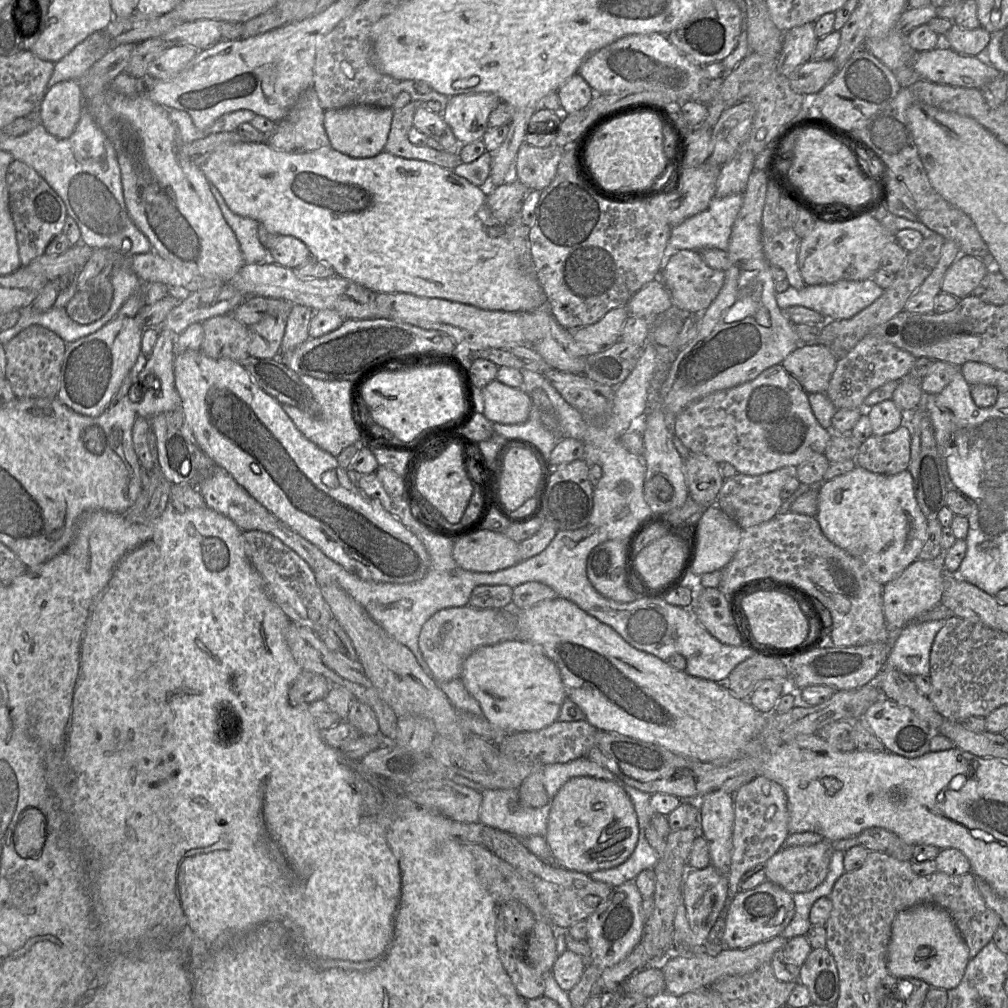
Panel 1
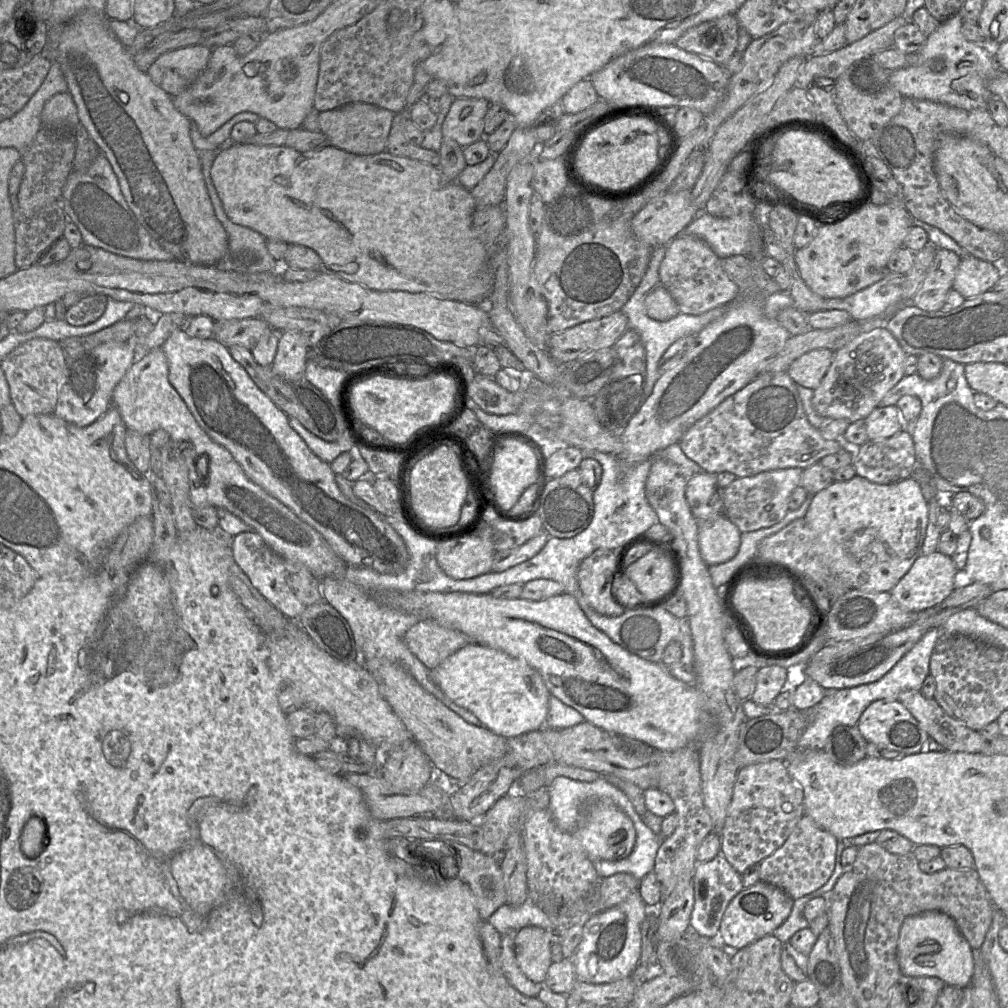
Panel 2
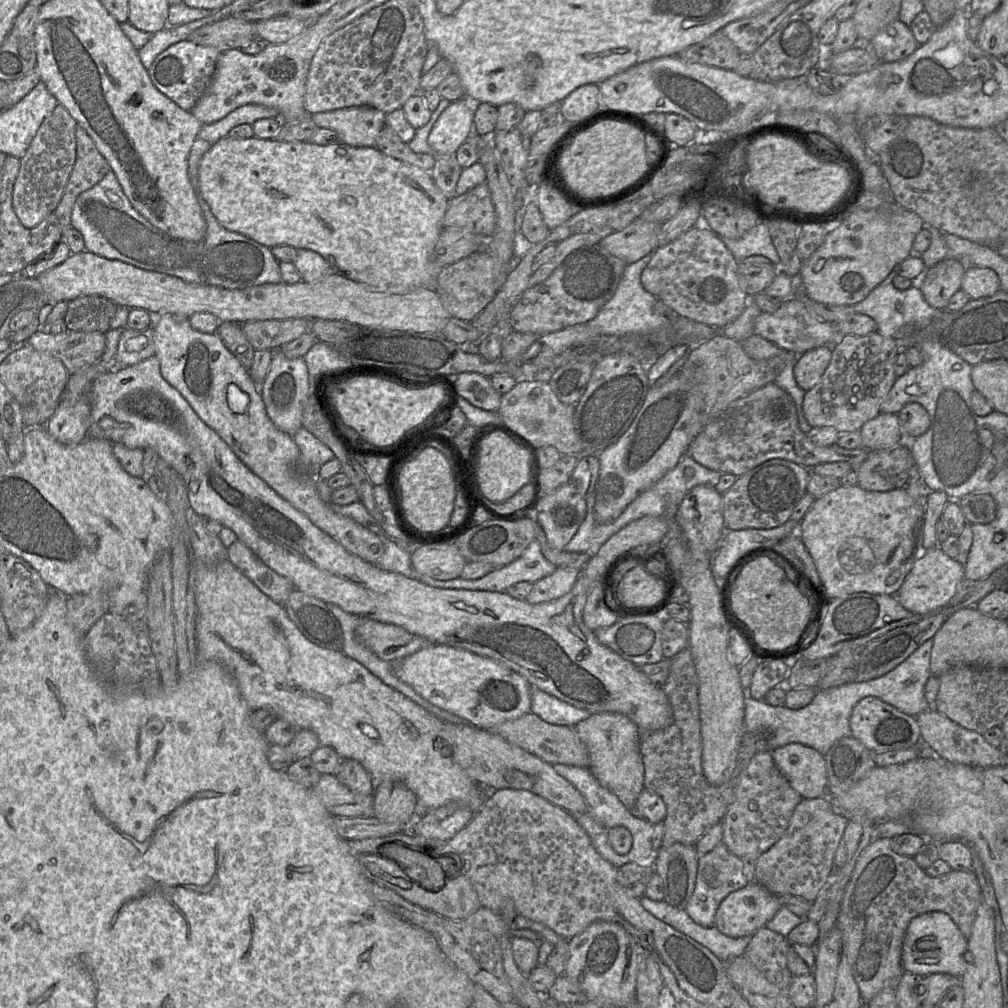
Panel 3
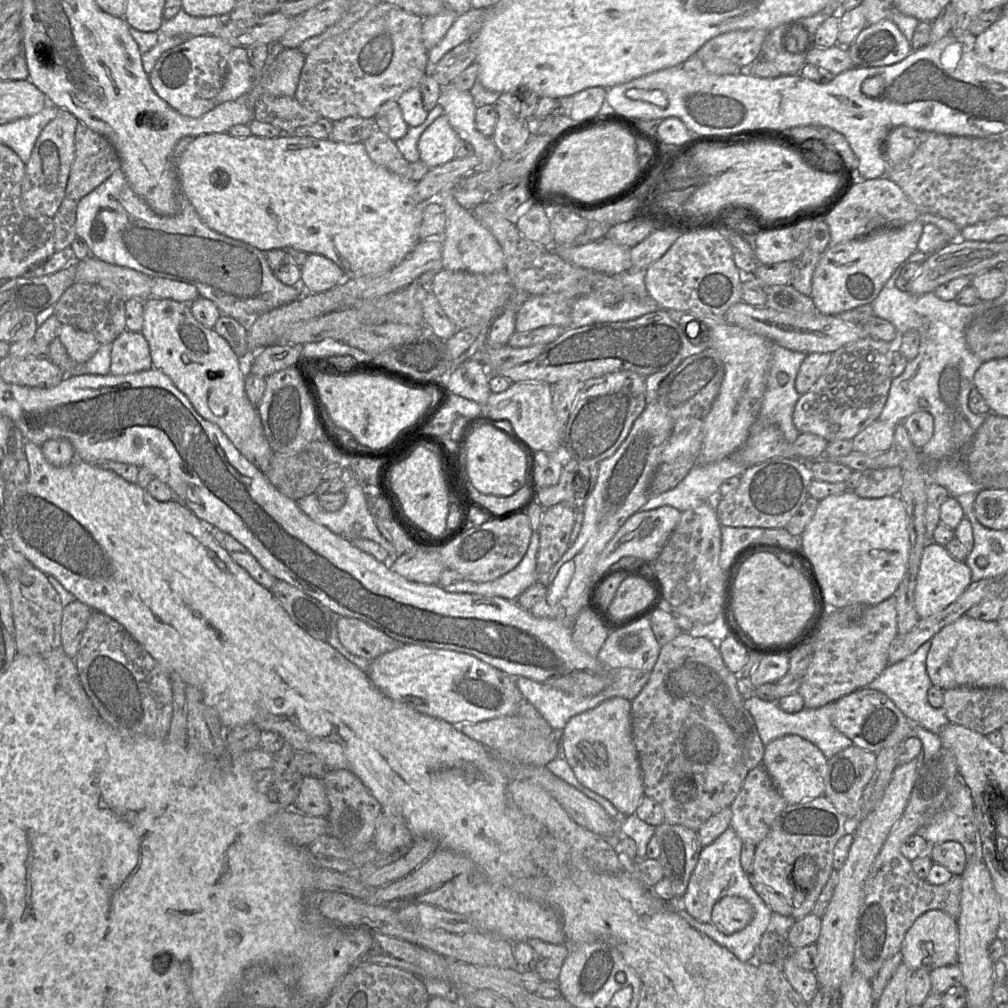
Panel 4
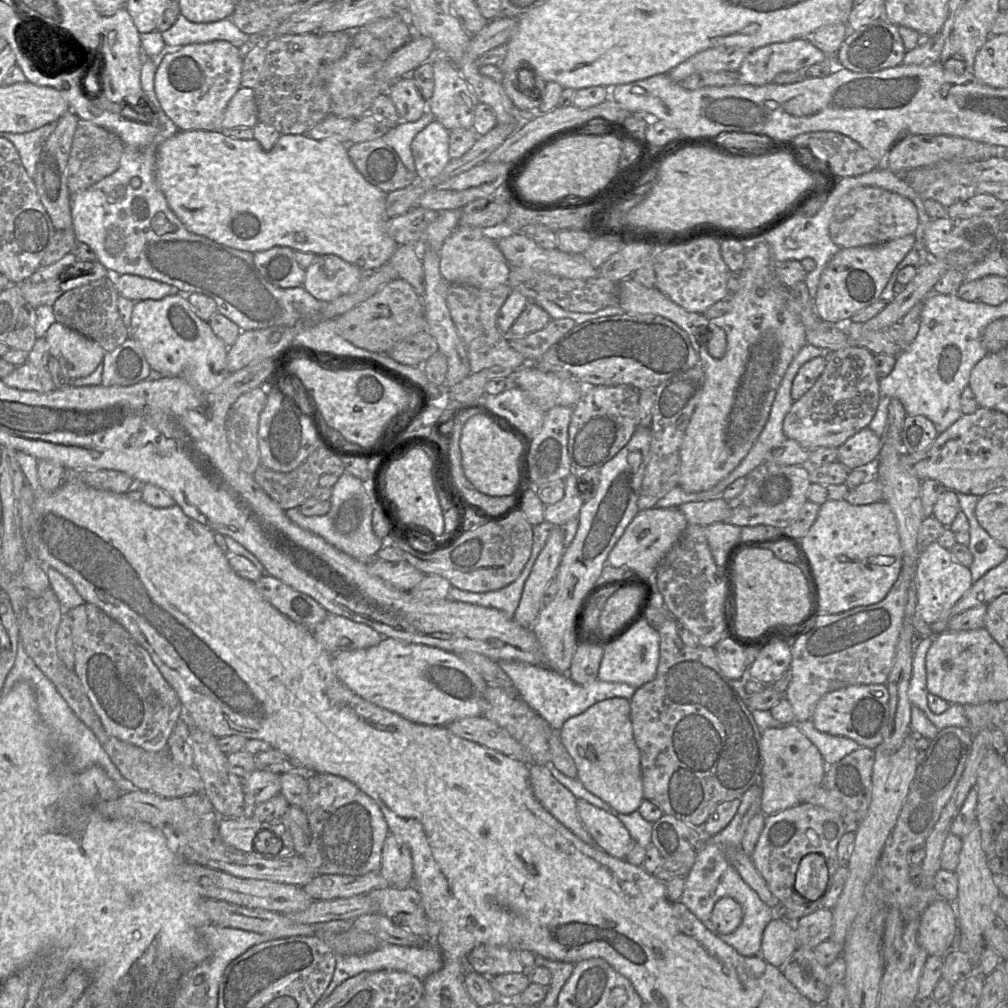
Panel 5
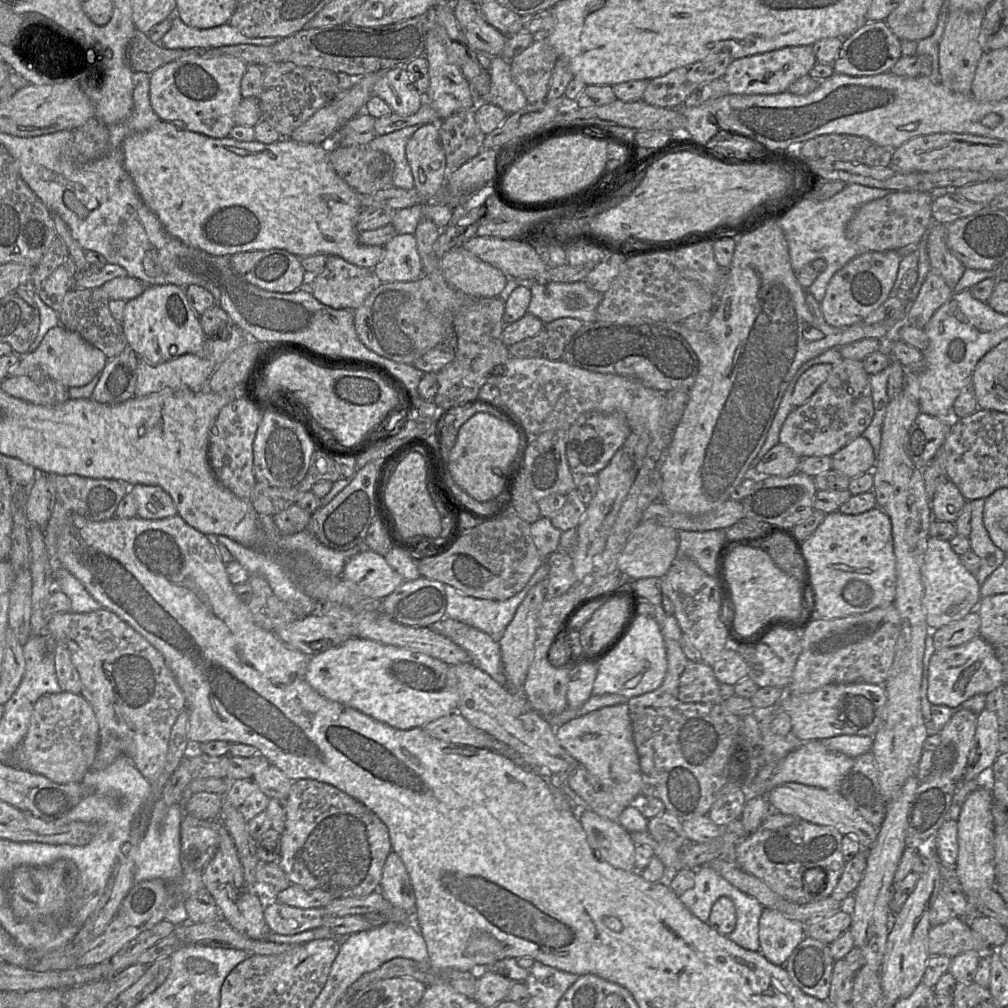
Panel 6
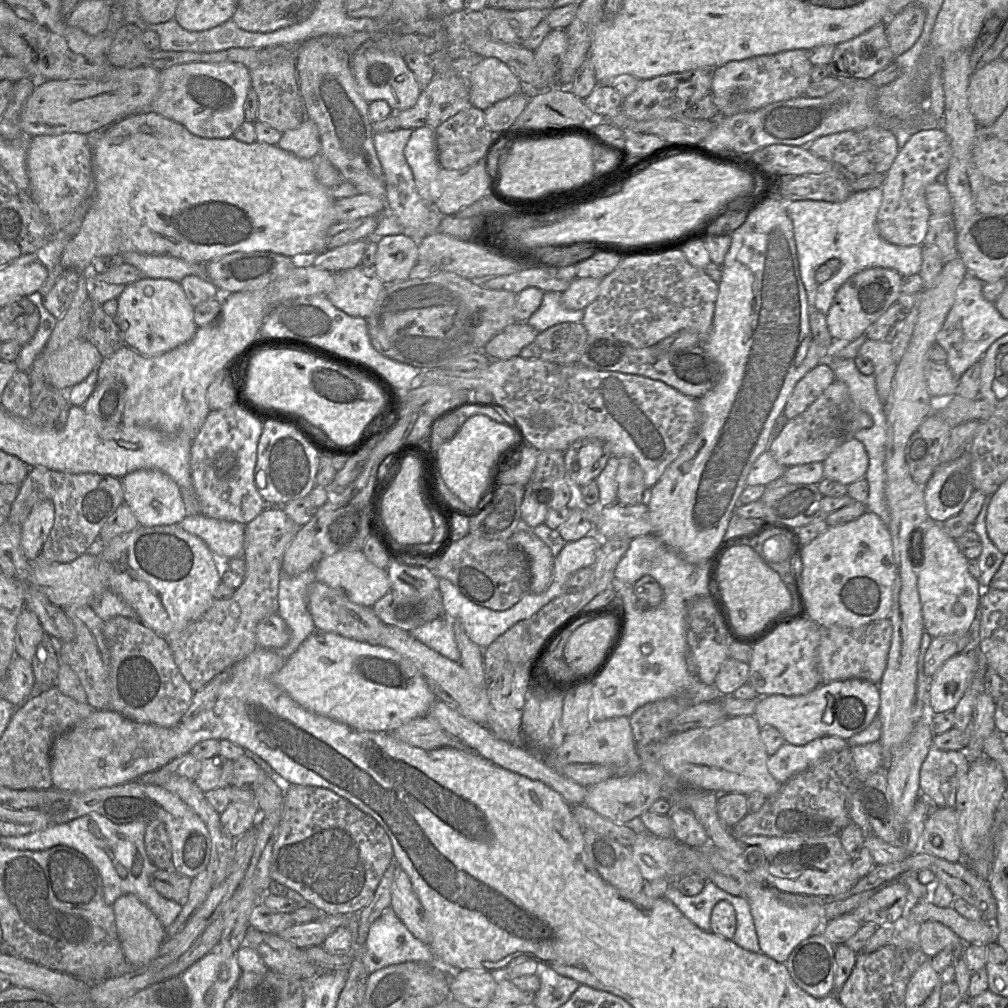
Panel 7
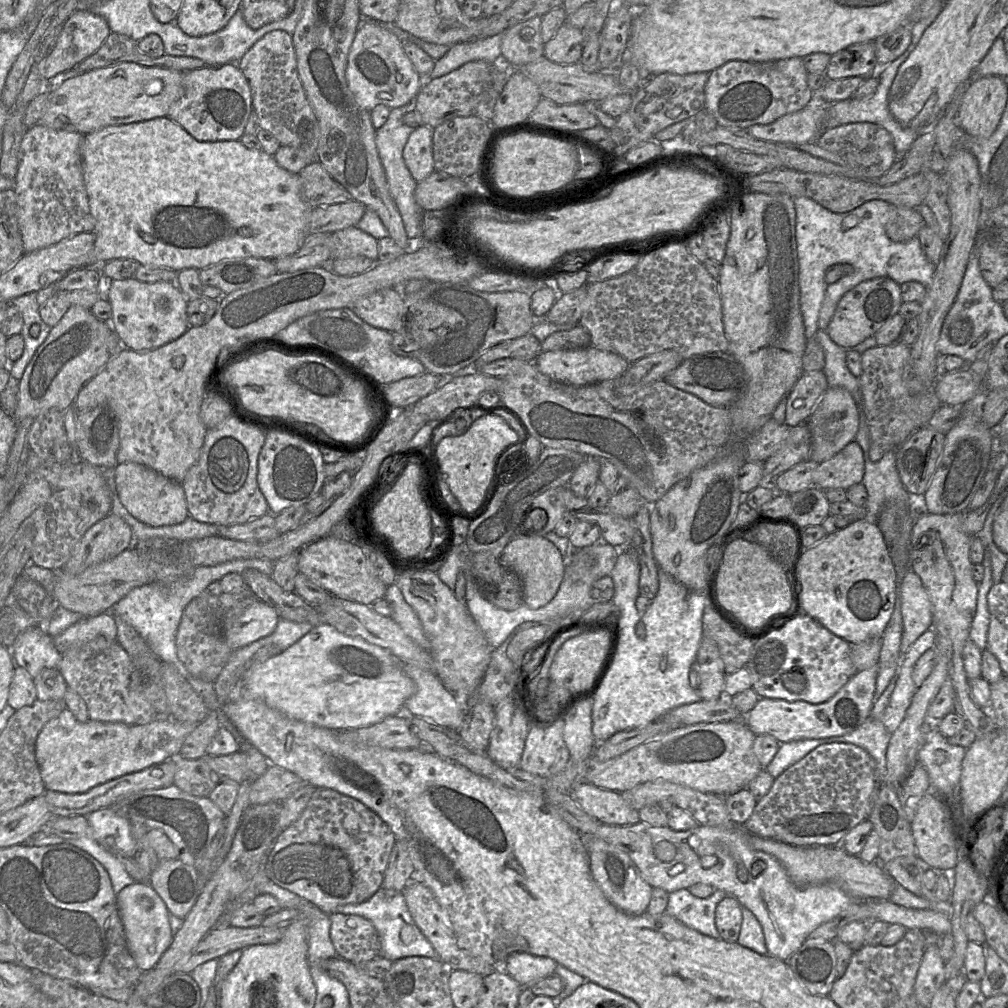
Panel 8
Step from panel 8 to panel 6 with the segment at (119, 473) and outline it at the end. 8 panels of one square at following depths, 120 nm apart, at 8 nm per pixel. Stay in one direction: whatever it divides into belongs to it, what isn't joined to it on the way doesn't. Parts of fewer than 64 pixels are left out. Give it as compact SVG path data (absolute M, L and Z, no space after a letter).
M136 484L130 486L135 494L137 515L146 520L160 520L177 514L172 497L159 486Z

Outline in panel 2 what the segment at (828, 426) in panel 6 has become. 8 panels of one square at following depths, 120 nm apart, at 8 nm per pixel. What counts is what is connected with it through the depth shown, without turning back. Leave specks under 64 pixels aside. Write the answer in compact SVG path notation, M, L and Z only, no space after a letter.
M877 327L864 332L834 352L833 361L819 386L813 390L812 406L823 418L846 419L850 423L864 420L879 404L887 392L893 388L903 376L903 363L906 353L884 327Z

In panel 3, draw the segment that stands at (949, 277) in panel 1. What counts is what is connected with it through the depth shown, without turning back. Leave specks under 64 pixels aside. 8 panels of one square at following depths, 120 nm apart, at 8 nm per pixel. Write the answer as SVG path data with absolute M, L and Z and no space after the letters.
M970 266L965 269L961 290L971 299L990 297L1000 290L1000 280L990 268Z

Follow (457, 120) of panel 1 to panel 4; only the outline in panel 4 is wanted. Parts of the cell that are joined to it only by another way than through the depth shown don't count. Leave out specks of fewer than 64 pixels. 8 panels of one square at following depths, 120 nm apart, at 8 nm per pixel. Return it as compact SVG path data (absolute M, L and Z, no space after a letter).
M445 114L440 115L421 134L417 148L420 160L430 169L443 165L455 158L460 137L450 125Z

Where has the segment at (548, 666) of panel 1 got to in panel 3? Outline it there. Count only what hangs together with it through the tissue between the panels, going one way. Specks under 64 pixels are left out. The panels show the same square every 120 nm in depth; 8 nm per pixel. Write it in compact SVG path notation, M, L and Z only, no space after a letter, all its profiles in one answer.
M430 645L425 647L416 653L396 662L393 663L394 672L396 676L404 683L411 686L416 693L418 693L421 697L425 700L430 702L431 704L439 707L440 709L446 710L447 712L459 716L466 721L468 721L471 725L479 727L481 729L491 731L495 726L506 722L520 718L521 716L531 712L531 687L532 685L520 674L516 673L515 671L509 669L508 667L492 660L487 657L480 656L473 652L454 648L451 646L446 645Z

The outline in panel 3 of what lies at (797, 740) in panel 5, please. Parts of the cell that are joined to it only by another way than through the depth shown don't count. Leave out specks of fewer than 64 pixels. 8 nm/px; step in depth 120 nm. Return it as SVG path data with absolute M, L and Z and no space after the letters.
M789 743L771 753L781 774L803 799L825 796L827 769L820 752L801 743Z

